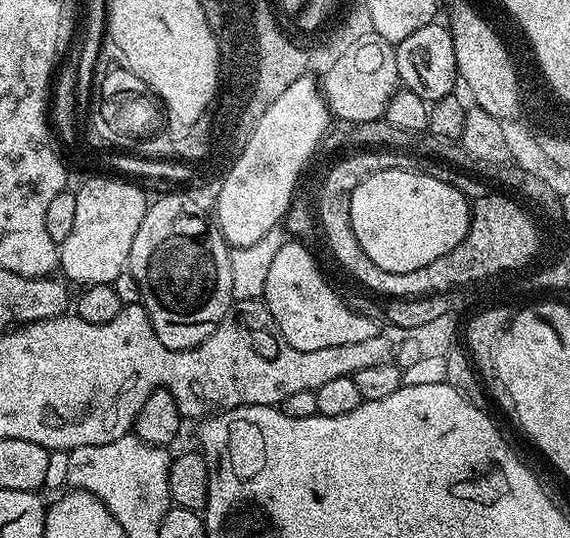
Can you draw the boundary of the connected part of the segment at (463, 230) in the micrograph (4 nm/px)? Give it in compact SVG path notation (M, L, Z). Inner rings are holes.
M379 170L358 183L356 188L354 188L352 197L349 199L349 223L353 227L354 235L358 235L358 243L362 243L362 251L366 251L366 255L370 255L370 259L374 259L374 263L378 267L382 267L386 271L394 271L395 273L418 271L418 267L426 267L426 263L434 263L434 259L438 259L442 255L454 251L454 247L458 247L458 243L462 243L462 239L468 233L469 220L470 201L469 198L465 197L463 191L448 181L431 177L425 171Z

